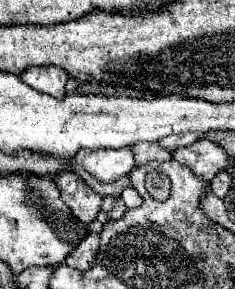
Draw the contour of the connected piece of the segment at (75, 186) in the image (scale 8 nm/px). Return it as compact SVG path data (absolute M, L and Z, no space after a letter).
M59 172L53 182L59 186L59 194L63 202L71 208L71 212L83 222L89 224L95 220L103 198L93 192L77 174L73 172Z

